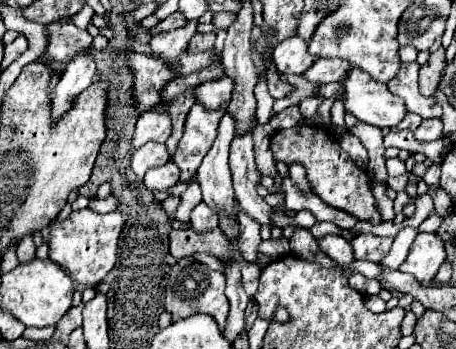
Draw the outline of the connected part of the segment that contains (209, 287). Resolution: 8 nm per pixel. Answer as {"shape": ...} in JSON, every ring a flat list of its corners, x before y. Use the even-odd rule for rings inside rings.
{"shape":[[184,257,170,271,168,285,166,285,166,309,172,313,174,321,190,317,194,313,208,313,216,319,216,323,222,331,226,325,228,311,230,311,230,305,224,295,224,287,226,287,226,277,220,271,212,271,206,265,190,259,190,257]]}

